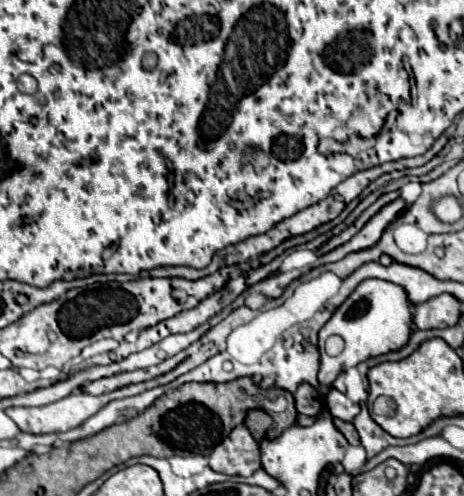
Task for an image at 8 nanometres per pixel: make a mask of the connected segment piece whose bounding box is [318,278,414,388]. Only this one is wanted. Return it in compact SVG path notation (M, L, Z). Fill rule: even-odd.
M368 278L358 284L358 288L336 308L332 318L324 324L324 328L318 334L318 348L320 348L320 372L318 380L324 388L330 388L330 384L348 368L358 366L360 362L366 362L374 356L382 356L388 352L396 352L404 348L412 334L412 302L408 300L408 292L388 280L380 278ZM330 334L338 334L344 338L346 346L338 356L328 356L324 352L324 340Z

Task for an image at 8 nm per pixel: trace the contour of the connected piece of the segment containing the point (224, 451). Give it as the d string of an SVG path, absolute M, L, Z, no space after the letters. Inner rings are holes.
M246 426L232 430L210 454L210 468L230 476L250 476L260 466L260 446Z

